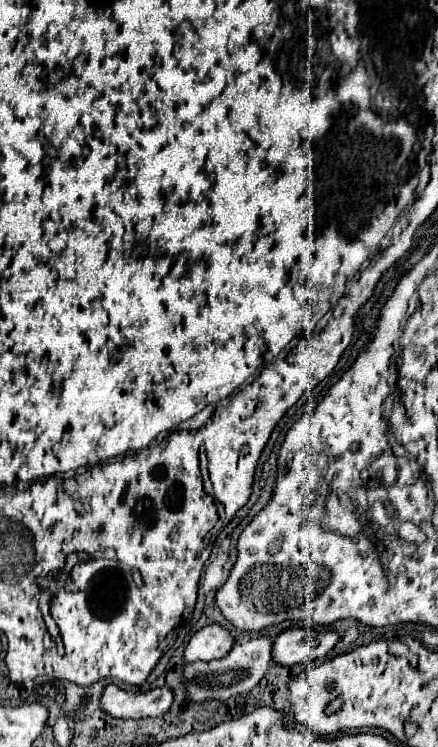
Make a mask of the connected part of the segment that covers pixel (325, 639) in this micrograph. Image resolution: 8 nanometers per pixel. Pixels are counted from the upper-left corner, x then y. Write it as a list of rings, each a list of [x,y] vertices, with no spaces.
[[[294,628],[278,634],[272,644],[272,662],[278,666],[294,666],[324,658],[338,642],[338,634],[330,630]]]

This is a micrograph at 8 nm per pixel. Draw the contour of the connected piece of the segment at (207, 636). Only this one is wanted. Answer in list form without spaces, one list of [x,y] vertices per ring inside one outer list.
[[[210,624],[198,630],[190,638],[184,650],[184,662],[220,660],[226,652],[230,652],[232,646],[234,646],[234,638],[228,634],[228,630],[224,630],[218,624]]]

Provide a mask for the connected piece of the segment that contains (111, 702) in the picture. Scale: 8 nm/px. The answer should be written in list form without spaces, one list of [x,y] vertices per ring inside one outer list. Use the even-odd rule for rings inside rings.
[[[108,684],[100,696],[100,708],[104,714],[120,720],[162,716],[172,704],[172,692],[168,688],[156,688],[148,692],[126,692],[114,684]]]

